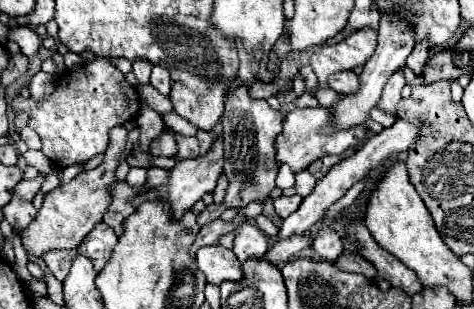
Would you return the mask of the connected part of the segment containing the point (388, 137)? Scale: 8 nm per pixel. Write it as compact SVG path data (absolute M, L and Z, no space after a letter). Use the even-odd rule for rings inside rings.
M398 118L390 128L384 128L380 134L374 134L372 138L368 138L366 144L364 144L362 148L358 148L358 152L356 152L354 156L338 162L322 180L318 180L314 192L304 198L304 202L302 202L296 212L293 212L288 218L283 220L282 228L280 228L280 232L278 232L278 240L290 238L290 236L294 236L294 234L304 234L312 224L316 224L316 222L322 218L324 210L326 210L330 204L334 204L338 198L342 198L342 196L346 194L346 190L348 190L354 182L358 182L360 178L364 178L370 170L380 168L388 158L400 156L402 152L408 152L410 146L418 140L420 128L422 128L422 124L414 124L414 122L410 122L410 120L400 120L400 118Z

